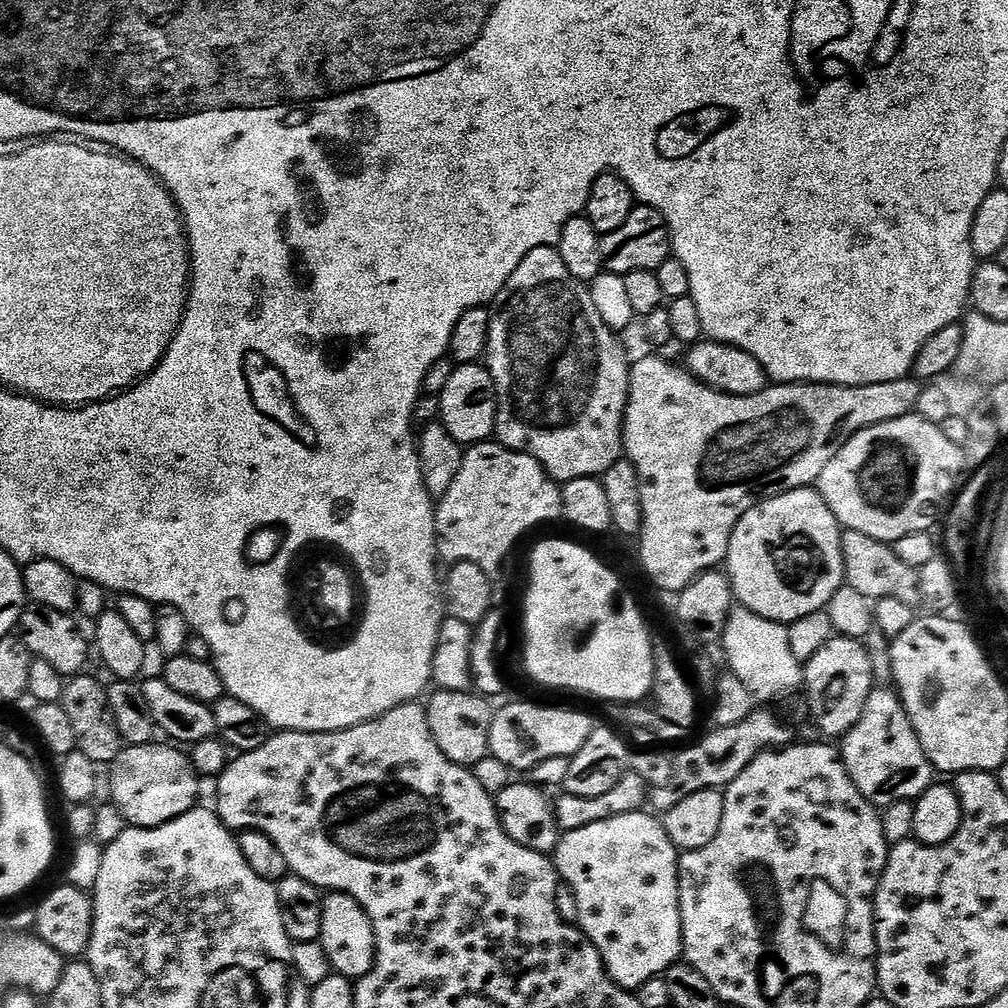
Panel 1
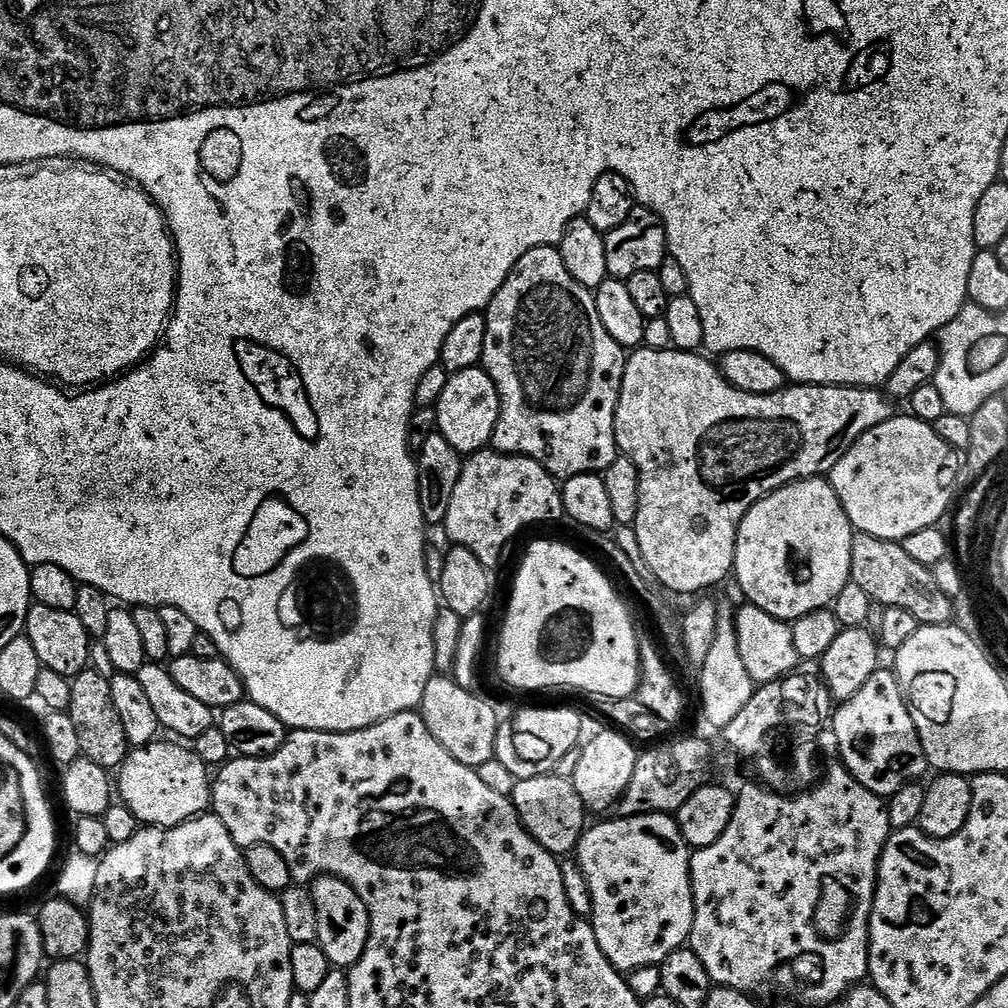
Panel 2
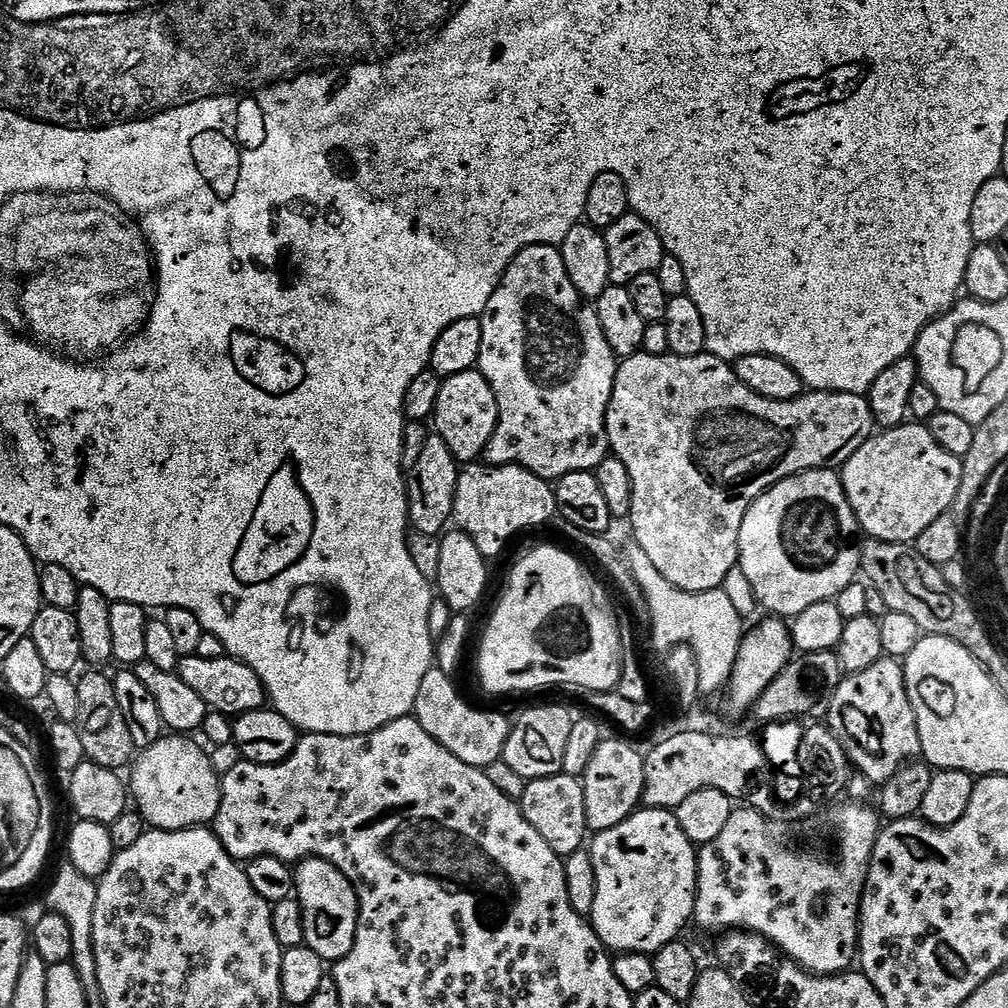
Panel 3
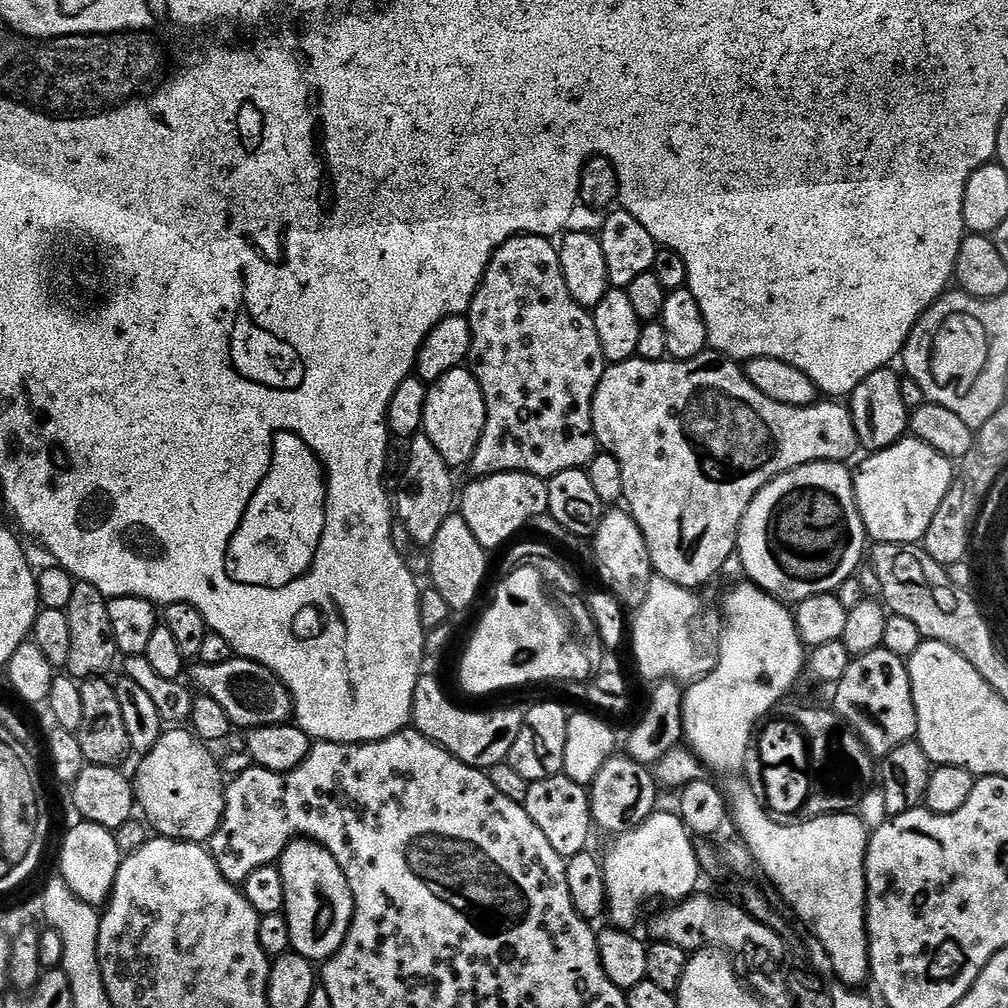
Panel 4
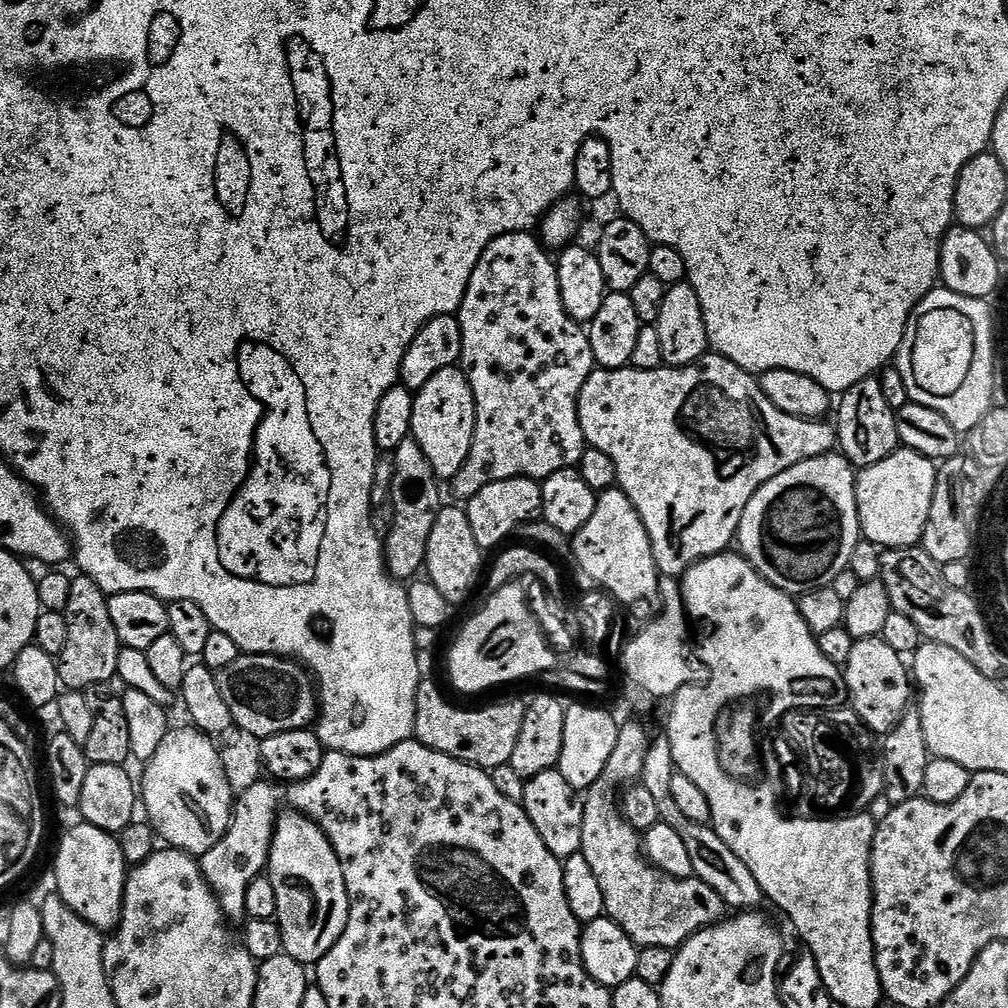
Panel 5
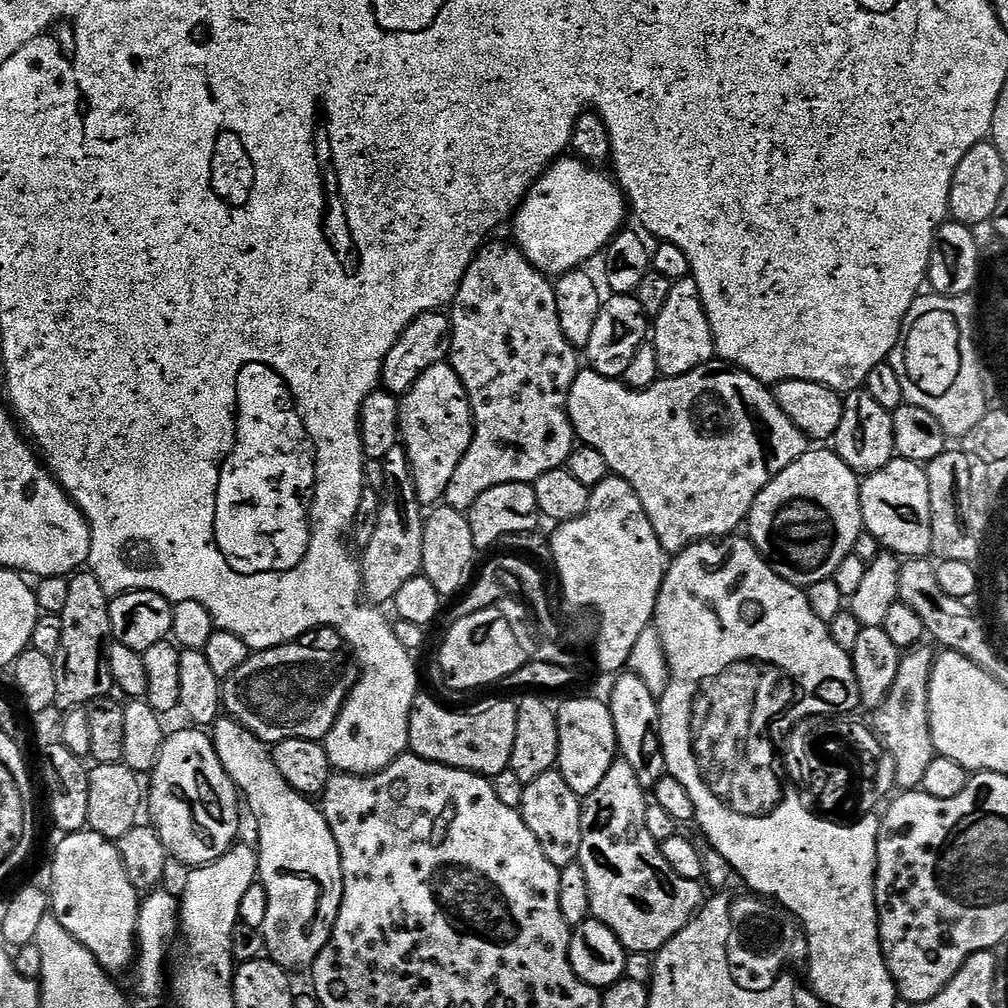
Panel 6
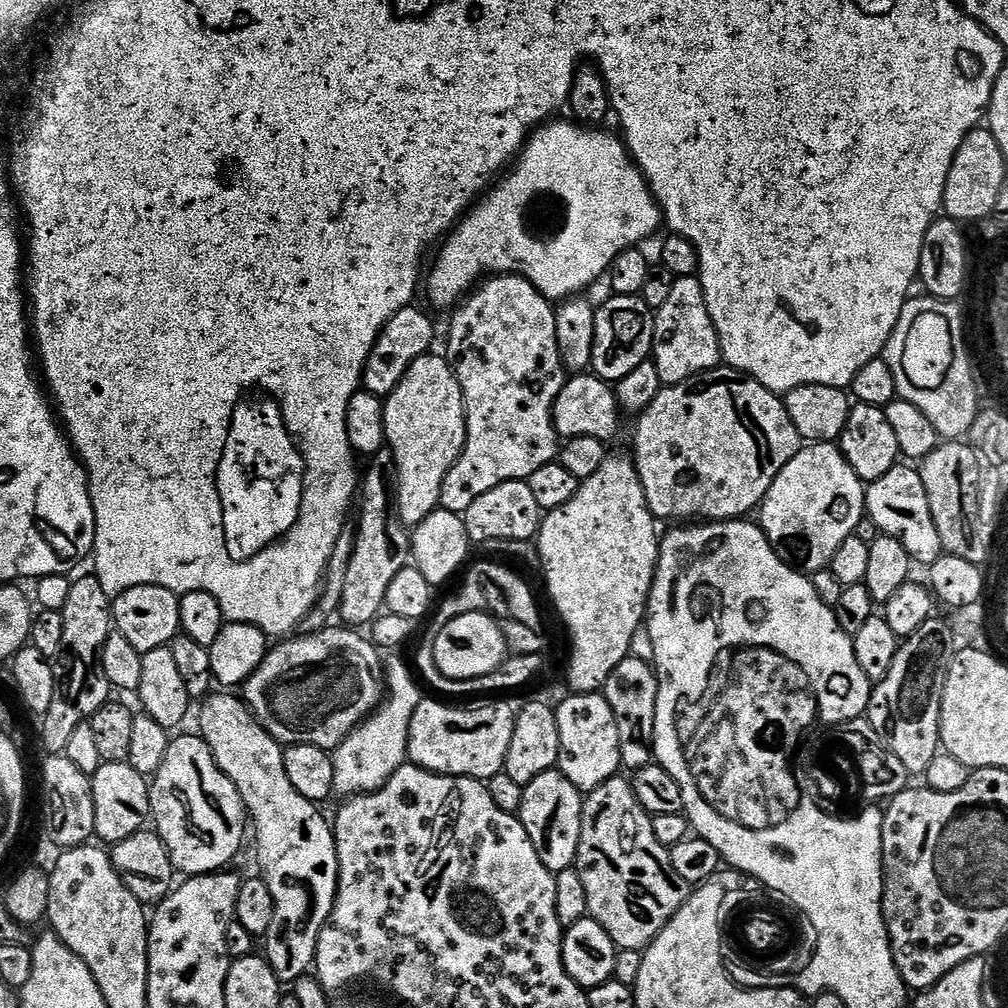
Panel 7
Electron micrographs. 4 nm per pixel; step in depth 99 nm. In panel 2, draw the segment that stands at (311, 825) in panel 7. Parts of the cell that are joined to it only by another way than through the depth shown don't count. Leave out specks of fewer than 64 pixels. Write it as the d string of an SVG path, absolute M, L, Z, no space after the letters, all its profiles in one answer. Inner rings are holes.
M317 876L311 881L310 891L314 898L314 910L318 910L318 934L316 943L326 954L329 965L340 970L355 966L362 958L370 934L370 914L366 902L344 880L337 876Z

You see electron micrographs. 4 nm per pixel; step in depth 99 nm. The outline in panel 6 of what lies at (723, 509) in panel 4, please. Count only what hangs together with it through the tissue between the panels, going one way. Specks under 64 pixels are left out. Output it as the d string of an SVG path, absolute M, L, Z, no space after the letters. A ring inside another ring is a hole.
M709 362L690 370L684 376L669 376L661 378L649 388L630 388L623 379L603 376L598 374L590 366L581 367L580 373L574 378L574 386L570 386L568 395L568 417L572 423L572 429L576 431L576 439L580 444L589 444L602 458L606 458L609 473L621 476L638 494L654 530L658 534L658 542L664 547L665 553L675 554L683 548L689 548L692 544L698 544L701 540L715 541L717 538L727 538L737 531L736 528L745 523L748 513L751 512L758 494L770 483L775 473L786 470L786 466L793 464L802 454L810 451L810 441L786 414L778 406L773 389L755 380L749 372L743 372L727 362Z

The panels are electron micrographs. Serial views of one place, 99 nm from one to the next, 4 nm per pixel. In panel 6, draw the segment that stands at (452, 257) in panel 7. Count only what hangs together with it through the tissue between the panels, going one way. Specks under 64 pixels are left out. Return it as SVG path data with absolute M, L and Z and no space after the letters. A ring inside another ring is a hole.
M568 154L546 169L536 179L536 184L528 192L528 197L514 214L510 229L516 237L514 243L522 255L532 263L539 272L549 278L559 278L567 272L583 269L587 260L601 255L608 243L625 227L624 219L630 216L630 205L624 189L611 175L603 172L603 167L593 166L587 160Z

